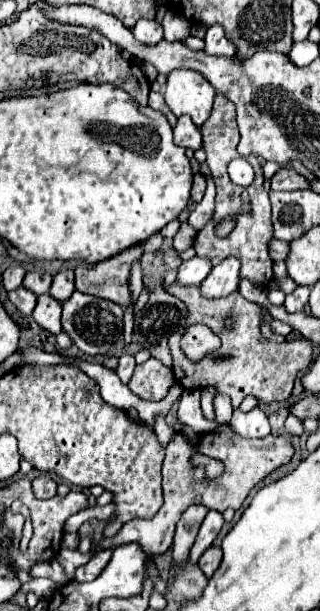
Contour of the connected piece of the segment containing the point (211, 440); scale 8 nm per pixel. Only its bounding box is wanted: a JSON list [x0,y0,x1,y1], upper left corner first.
[102,425,294,559]

